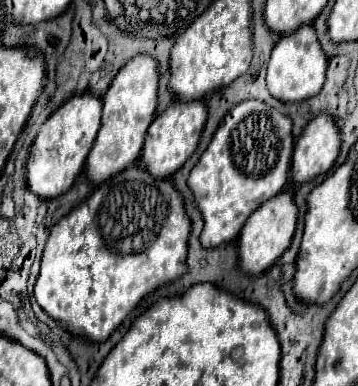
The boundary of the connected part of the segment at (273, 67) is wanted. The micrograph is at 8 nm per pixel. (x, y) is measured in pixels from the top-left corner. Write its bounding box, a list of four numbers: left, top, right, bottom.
[266,25,328,103]

